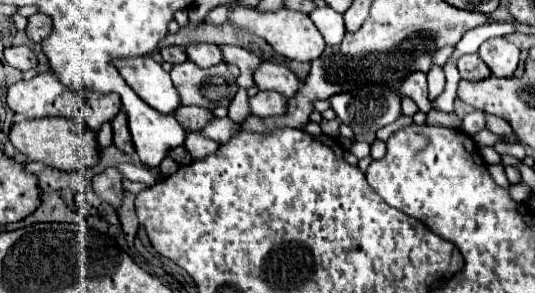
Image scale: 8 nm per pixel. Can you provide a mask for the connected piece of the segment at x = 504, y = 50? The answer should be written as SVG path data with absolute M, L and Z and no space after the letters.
M493 37L479 47L479 57L495 77L511 77L519 63L519 49L505 37Z

